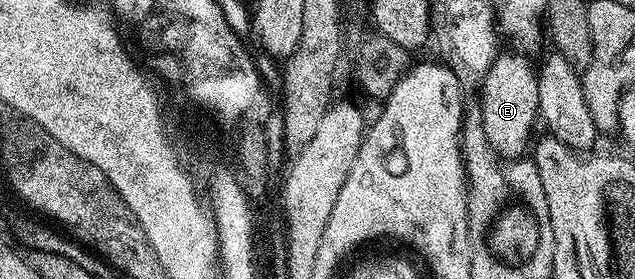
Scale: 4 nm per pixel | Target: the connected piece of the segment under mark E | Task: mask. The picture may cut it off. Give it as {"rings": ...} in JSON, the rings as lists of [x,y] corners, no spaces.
{"rings":[[[504,50],[495,57],[480,84],[478,106],[482,111],[482,129],[490,146],[507,160],[518,160],[531,145],[531,131],[539,117],[540,87],[534,63],[532,65],[524,52],[512,50]]]}

